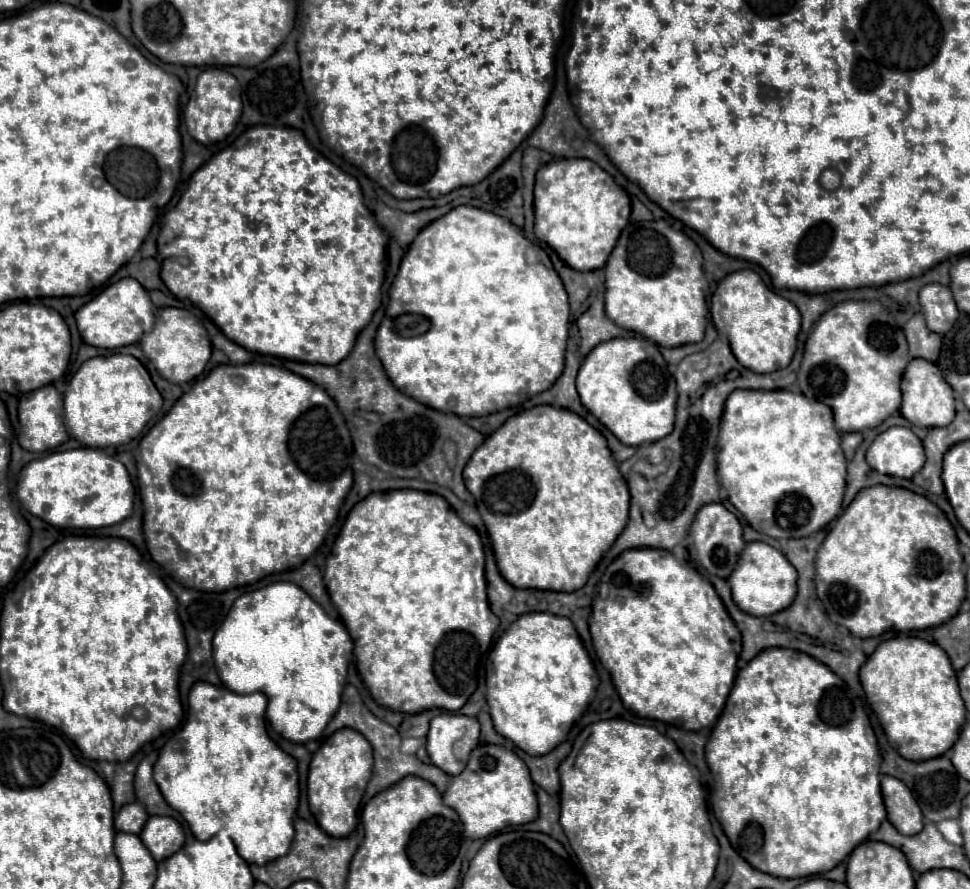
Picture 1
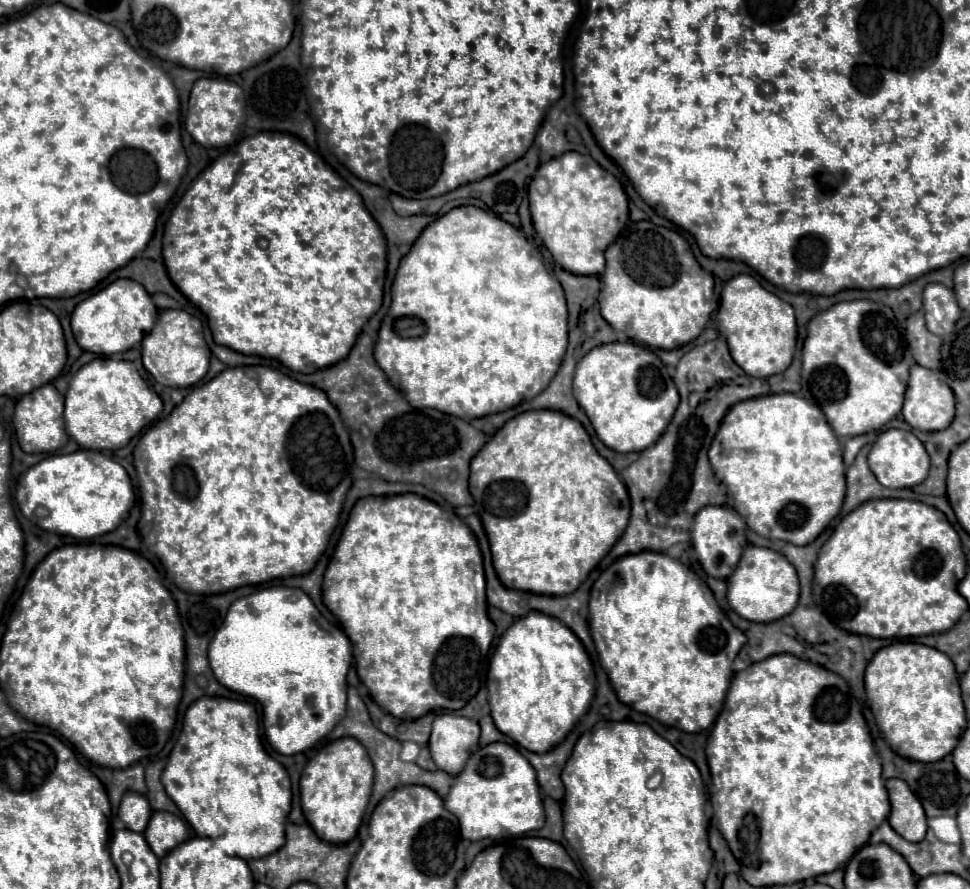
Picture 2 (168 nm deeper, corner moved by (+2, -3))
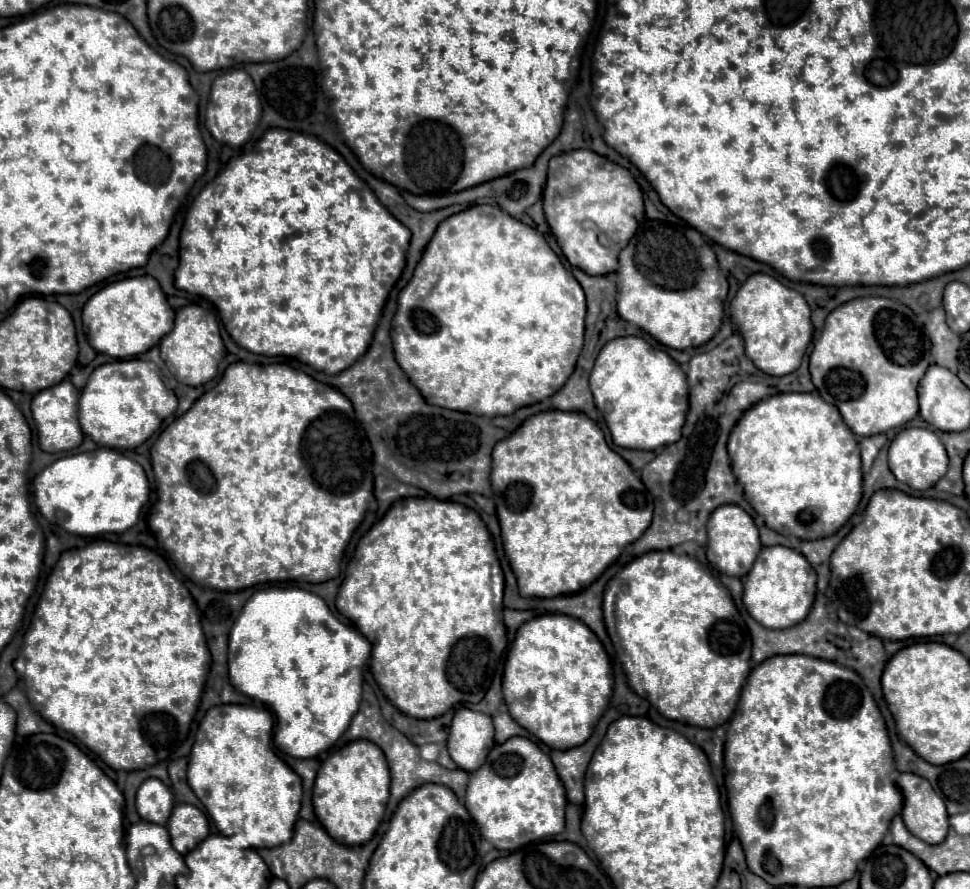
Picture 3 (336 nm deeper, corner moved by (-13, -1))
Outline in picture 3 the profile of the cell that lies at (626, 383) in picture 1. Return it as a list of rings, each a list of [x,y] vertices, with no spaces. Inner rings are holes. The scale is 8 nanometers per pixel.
[[[639,336],[615,338],[601,348],[589,376],[589,386],[595,398],[595,406],[603,414],[607,428],[613,436],[613,444],[633,450],[657,450],[679,440],[681,426],[685,424],[689,408],[689,388],[685,372],[667,352],[653,348],[647,340]]]

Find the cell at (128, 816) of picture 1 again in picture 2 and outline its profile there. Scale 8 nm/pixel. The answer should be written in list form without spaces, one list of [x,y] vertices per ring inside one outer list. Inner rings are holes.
[[[126,792],[122,802],[120,802],[120,810],[118,810],[118,818],[126,824],[128,830],[136,830],[136,832],[144,832],[148,820],[152,816],[152,808],[146,796],[138,794],[138,792]]]

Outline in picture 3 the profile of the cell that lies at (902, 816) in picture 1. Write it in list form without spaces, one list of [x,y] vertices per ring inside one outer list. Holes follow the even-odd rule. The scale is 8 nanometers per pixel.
[[[899,774],[897,786],[903,792],[901,818],[907,830],[927,844],[945,840],[949,822],[945,802],[935,794],[931,784],[917,774]]]

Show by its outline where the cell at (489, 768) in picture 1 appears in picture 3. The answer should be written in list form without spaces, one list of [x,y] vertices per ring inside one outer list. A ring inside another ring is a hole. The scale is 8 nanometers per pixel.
[[[521,736],[509,738],[489,752],[485,764],[471,774],[465,798],[481,836],[499,850],[517,850],[563,832],[565,804],[565,788],[551,758],[535,742]]]

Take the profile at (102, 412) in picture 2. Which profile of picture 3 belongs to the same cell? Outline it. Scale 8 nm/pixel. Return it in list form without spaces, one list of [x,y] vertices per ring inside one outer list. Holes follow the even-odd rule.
[[[137,358],[115,360],[97,366],[89,376],[87,386],[80,392],[79,424],[83,422],[81,430],[97,444],[115,450],[133,450],[141,446],[147,438],[151,438],[161,428],[163,420],[177,410],[175,394],[165,388],[163,380],[155,370],[157,366],[153,362]]]

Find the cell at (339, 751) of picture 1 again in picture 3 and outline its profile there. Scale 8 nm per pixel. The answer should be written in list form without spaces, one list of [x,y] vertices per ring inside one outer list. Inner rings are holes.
[[[353,740],[333,752],[319,768],[313,788],[313,806],[319,822],[333,840],[345,846],[373,838],[389,798],[389,766],[381,748],[369,740]]]

